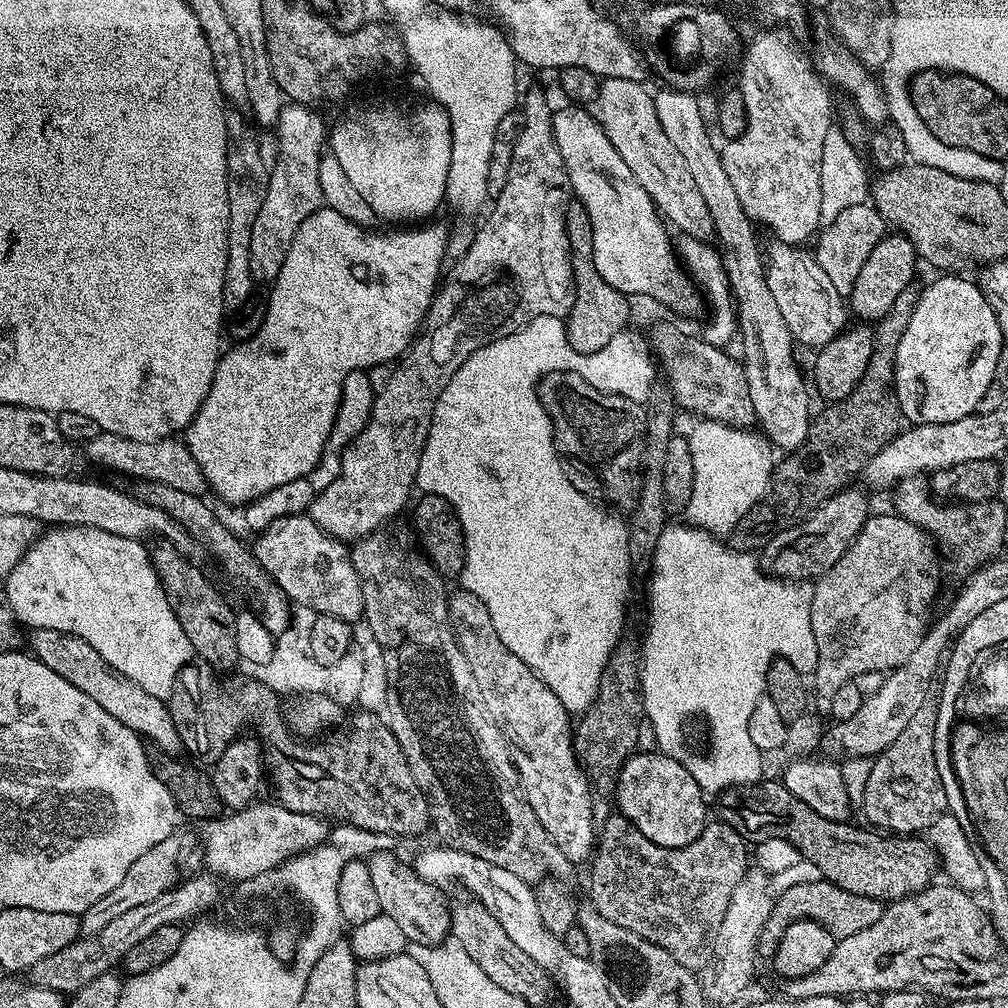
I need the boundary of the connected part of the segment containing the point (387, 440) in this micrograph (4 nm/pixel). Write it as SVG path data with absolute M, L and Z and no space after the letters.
M536 88L530 89L525 96L523 93L522 108L523 104L524 116L522 115L522 119L520 120L520 132L516 135L514 158L510 158L510 174L506 178L506 186L502 186L502 194L498 194L494 197L494 203L491 205L491 208L493 207L492 213L485 218L484 225L477 230L476 236L474 232L474 235L469 239L468 248L455 261L456 265L454 265L449 272L447 269L442 283L437 287L435 296L432 297L432 305L428 308L428 313L424 316L424 323L418 335L413 339L412 347L408 349L405 355L400 357L398 363L393 367L392 373L390 374L390 382L386 382L386 386L382 386L375 393L368 425L362 430L362 434L358 434L358 438L354 438L354 442L350 442L350 446L346 446L346 450L340 459L338 478L334 478L334 482L330 482L330 486L326 486L326 490L315 493L312 497L312 503L310 505L312 521L314 521L323 532L333 536L335 540L341 542L355 542L361 540L371 532L381 531L381 529L387 525L384 523L386 523L391 516L396 516L403 510L404 503L408 500L408 495L414 492L416 475L418 474L418 466L420 465L420 455L422 454L424 443L428 437L430 422L434 414L434 406L438 402L442 390L446 390L450 378L454 378L454 374L460 369L462 362L466 362L466 358L470 358L472 352L478 351L482 346L486 346L498 338L506 338L510 334L514 334L518 329L525 328L531 320L539 316L567 317L568 311L574 306L572 255L568 249L566 226L564 225L564 211L570 199L570 189L568 187L568 172L564 169L564 159L558 154L558 146L554 142L554 130L552 129L552 114L554 108L553 105L548 105L547 102L540 97L540 92Z

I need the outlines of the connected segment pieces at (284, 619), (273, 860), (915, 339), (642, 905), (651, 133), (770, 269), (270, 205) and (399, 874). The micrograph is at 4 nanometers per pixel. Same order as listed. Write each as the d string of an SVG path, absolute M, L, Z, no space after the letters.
M149 480L139 481L134 488L134 494L150 506L161 509L172 520L176 520L187 530L192 539L207 550L222 564L222 568L230 579L236 582L246 582L247 586L258 593L260 601L264 602L264 610L259 611L258 617L266 630L274 637L281 635L291 624L292 604L288 596L277 587L271 576L261 567L252 555L251 549L242 544L241 540L218 518L213 510L205 503L203 497L187 494L174 486L163 485Z
M254 802L203 825L204 866L207 871L237 884L272 871L291 858L315 849L328 836L330 826L323 817L290 812L278 802L260 803Z
M940 274L933 284L924 284L920 290L918 306L914 306L914 314L910 317L910 326L906 326L906 334L902 334L902 342L896 347L896 397L900 403L901 417L909 425L949 424L958 418L966 418L977 411L982 402L982 394L986 394L986 386L990 386L990 378L994 378L994 366L998 363L998 354L1006 346L1006 337L998 326L998 318L984 296L979 283L975 279L963 280L960 274Z
M619 814L609 815L599 829L598 843L590 860L590 865L592 864L591 907L596 908L598 914L602 914L602 918L610 918L610 922L618 922L618 926L626 926L626 930L634 930L634 934L646 938L646 942L654 942L654 946L662 946L662 950L666 950L666 954L670 954L675 960L682 962L682 966L693 970L701 970L700 968L707 966L708 959L713 959L712 943L726 915L726 908L730 904L730 896L734 893L734 888L738 886L738 882L741 882L745 872L750 867L750 848L748 852L747 847L749 848L749 845L744 837L738 834L738 830L734 830L730 825L723 822L705 824L702 834L698 834L698 838L694 838L694 842L690 842L690 846L682 846L681 848L658 846L654 842L650 842L650 838L646 838L646 834L642 834L642 830L638 830L638 826L631 824L625 816Z
M626 78L601 79L594 115L603 124L604 133L610 138L614 150L622 154L622 162L630 166L630 174L642 182L642 190L646 190L646 194L650 194L656 203L656 211L661 217L673 229L681 228L685 237L707 241L713 235L714 227L706 202L690 175L682 153L675 148L674 142L670 142L666 130L662 130L653 93L648 93L644 86L643 83Z
M772 242L766 248L766 271L770 294L774 294L774 303L782 318L786 318L793 341L797 345L805 344L811 350L819 350L849 327L850 308L845 297L834 290L826 270L818 266L815 255L806 249L804 246Z
M285 103L280 111L278 122L274 125L276 132L276 161L271 161L266 186L266 199L262 201L262 210L258 210L258 218L254 218L254 230L250 230L250 274L257 285L271 285L278 278L278 270L282 270L282 262L286 262L286 254L294 242L294 234L298 234L298 226L310 218L322 207L322 186L318 186L318 166L320 157L326 148L326 124L315 107Z
M395 851L374 853L366 860L370 879L381 903L382 913L398 922L408 942L434 948L449 939L452 909L444 901L445 893L432 884L425 884L411 867L400 864Z

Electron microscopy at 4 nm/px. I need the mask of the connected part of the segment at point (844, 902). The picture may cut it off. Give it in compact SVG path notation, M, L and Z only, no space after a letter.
M828 880L818 882L802 882L802 886L790 886L790 890L779 893L775 897L770 916L762 925L758 934L756 954L760 958L770 958L778 950L778 942L782 942L782 934L786 934L786 926L794 926L799 920L813 920L822 925L837 940L850 938L850 934L858 934L858 930L866 930L866 926L874 926L878 918L882 918L885 905L874 898L855 896L842 891Z

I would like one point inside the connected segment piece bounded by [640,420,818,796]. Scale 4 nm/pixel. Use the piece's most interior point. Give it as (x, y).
(717, 620)

